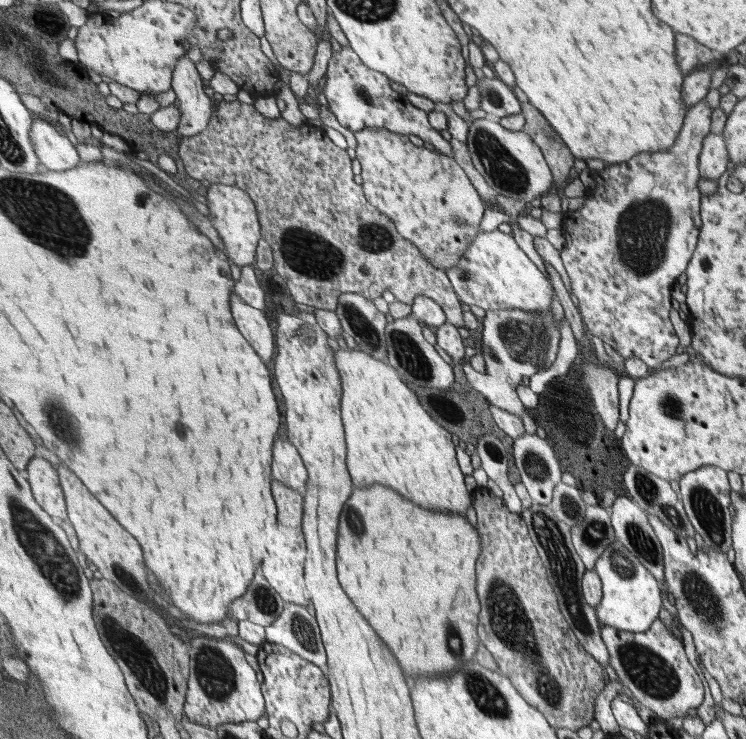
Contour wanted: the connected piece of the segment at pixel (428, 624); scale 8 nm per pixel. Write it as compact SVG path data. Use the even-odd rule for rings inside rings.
M387 486L355 488L340 516L338 577L411 678L457 672L479 648L480 532L463 514L427 510Z

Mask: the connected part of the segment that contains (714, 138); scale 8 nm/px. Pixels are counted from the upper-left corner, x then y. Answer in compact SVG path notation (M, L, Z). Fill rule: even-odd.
M721 134L707 135L702 154L699 155L699 168L704 179L717 180L730 165L728 148Z

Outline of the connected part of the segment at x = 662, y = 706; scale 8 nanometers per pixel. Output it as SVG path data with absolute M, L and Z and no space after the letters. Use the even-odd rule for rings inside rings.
M655 621L647 632L639 633L630 633L604 625L602 635L611 653L611 666L618 678L632 692L633 696L656 716L667 719L683 718L689 710L695 710L701 704L703 694L705 694L703 682L699 680L697 672L687 662L681 642L671 636L671 632L665 628L663 622Z

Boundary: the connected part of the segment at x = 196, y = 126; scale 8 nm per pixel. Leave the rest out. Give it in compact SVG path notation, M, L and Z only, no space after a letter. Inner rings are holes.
M187 55L179 59L174 72L172 89L177 96L177 105L182 117L177 136L195 136L207 130L213 118L217 102L205 92L204 78L198 71L198 66Z

